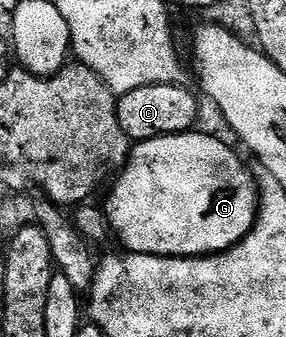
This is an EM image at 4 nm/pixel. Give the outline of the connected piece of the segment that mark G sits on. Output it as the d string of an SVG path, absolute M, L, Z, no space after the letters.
M196 133L167 134L135 143L127 164L115 175L106 213L111 233L116 233L127 253L159 258L203 258L228 250L251 232L260 208L260 191L253 171L244 167L243 160L222 139Z

